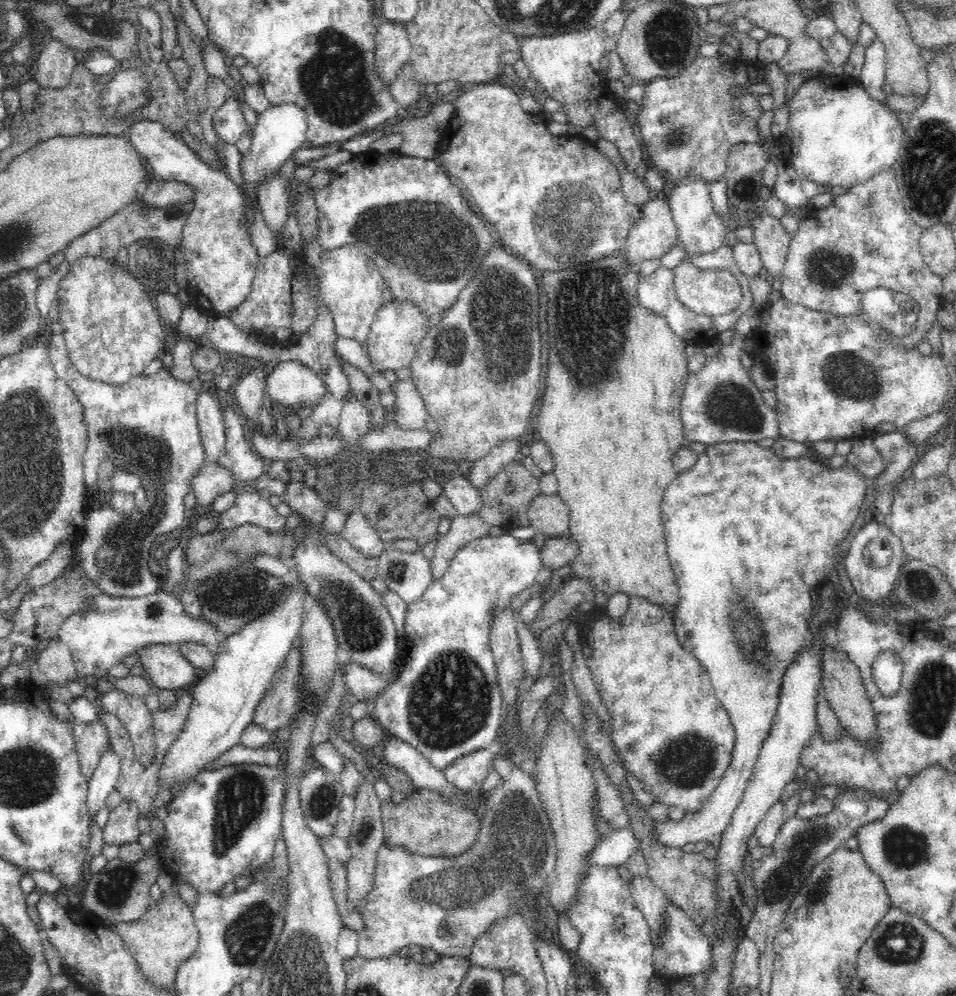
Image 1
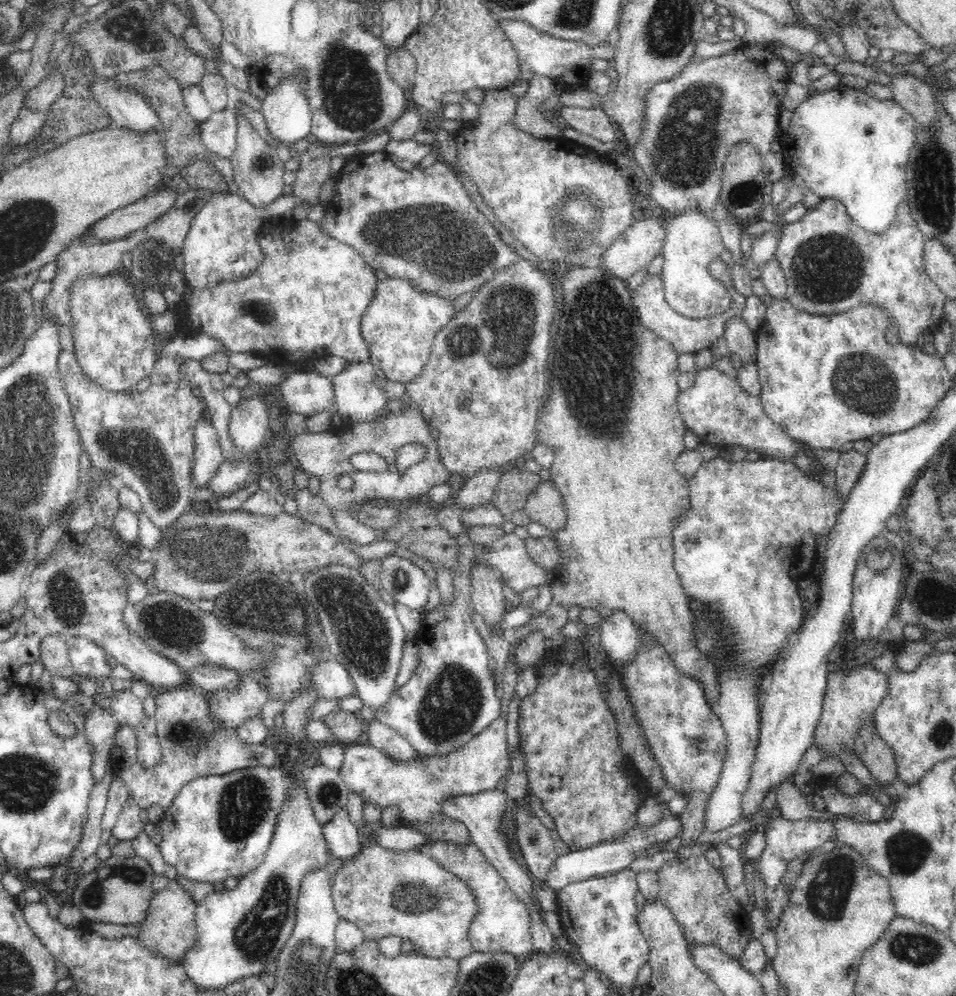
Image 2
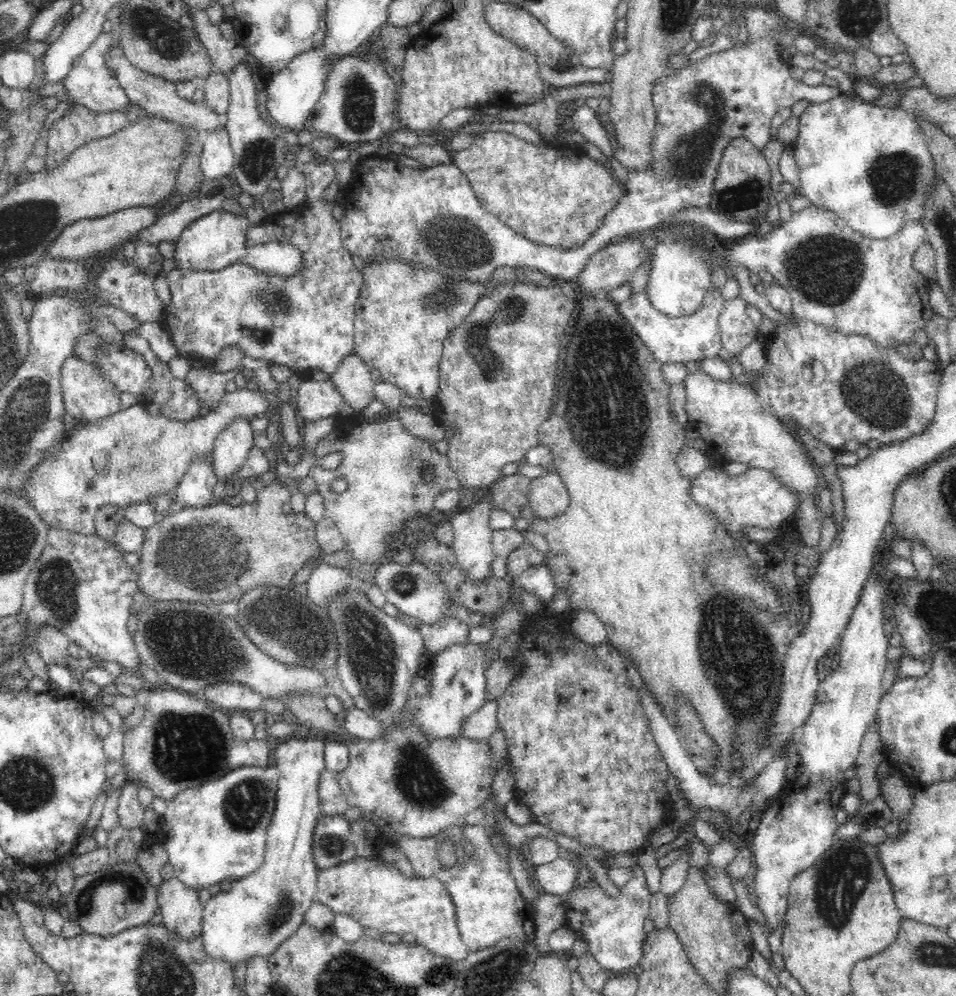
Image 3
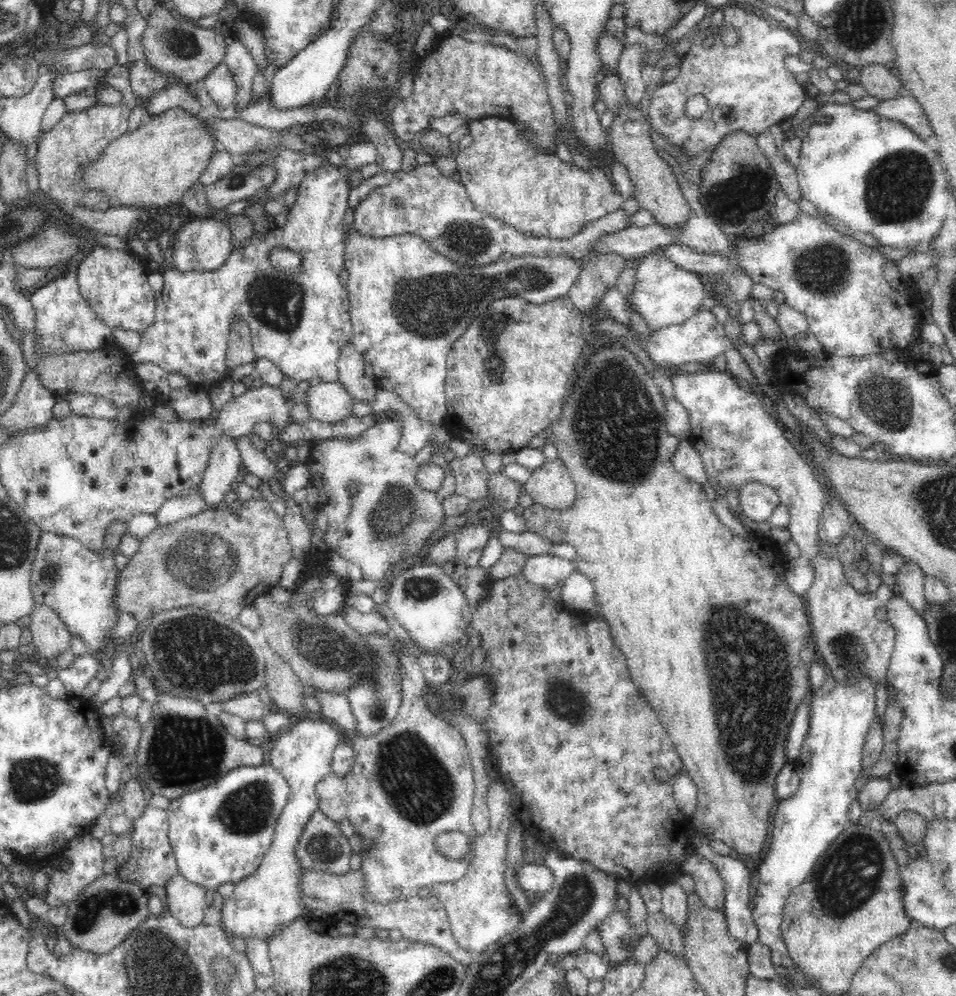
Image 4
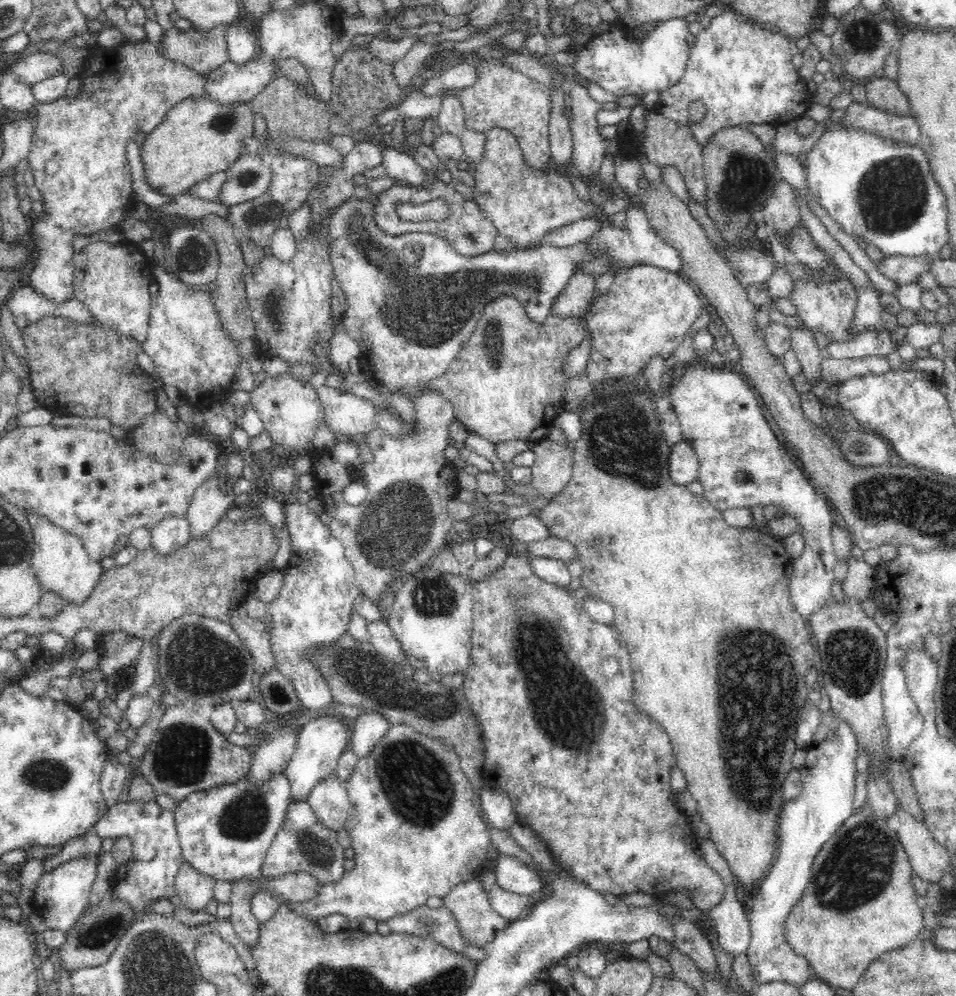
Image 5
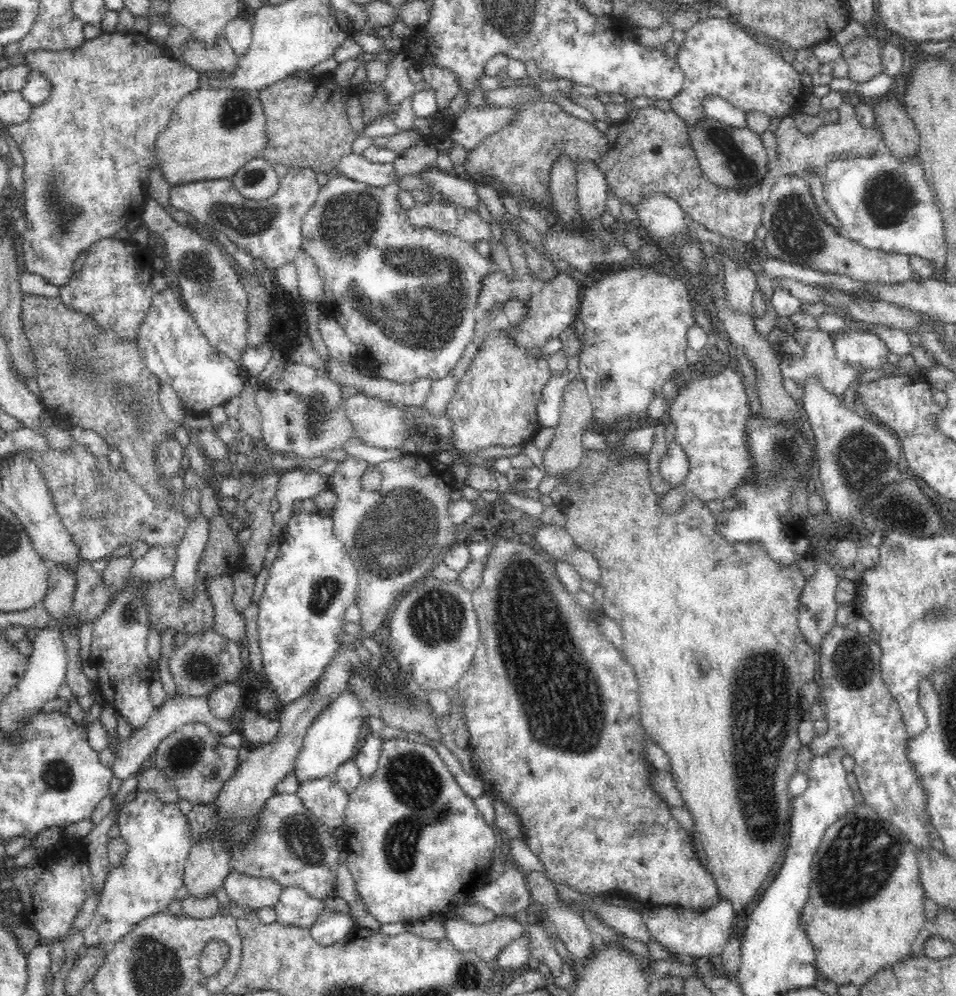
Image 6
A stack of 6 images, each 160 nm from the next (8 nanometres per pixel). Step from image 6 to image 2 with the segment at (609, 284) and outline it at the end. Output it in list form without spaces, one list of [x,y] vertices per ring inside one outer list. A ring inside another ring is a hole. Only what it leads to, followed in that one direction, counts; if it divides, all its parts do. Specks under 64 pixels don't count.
[[[688,208],[684,212],[672,214],[666,219],[667,234],[661,256],[664,264],[661,269],[663,291],[666,302],[686,318],[708,318],[719,315],[730,304],[730,287],[710,274],[710,262],[717,260],[725,245],[712,217],[703,212]]]

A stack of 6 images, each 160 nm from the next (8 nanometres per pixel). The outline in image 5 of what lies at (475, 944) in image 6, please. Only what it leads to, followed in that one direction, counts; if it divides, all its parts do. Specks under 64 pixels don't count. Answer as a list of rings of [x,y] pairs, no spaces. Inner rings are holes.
[[[420,906],[406,914],[386,920],[391,933],[414,934],[417,938],[434,939],[440,946],[452,949],[465,958],[480,962],[485,958],[484,947],[468,946],[458,921],[446,906]]]

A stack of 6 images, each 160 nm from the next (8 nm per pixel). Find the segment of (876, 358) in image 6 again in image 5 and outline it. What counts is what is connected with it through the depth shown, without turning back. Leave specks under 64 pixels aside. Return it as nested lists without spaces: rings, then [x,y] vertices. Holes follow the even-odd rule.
[[[866,330],[858,334],[852,342],[830,342],[823,357],[831,358],[866,358],[866,356],[888,356],[895,344],[890,339],[890,331]]]

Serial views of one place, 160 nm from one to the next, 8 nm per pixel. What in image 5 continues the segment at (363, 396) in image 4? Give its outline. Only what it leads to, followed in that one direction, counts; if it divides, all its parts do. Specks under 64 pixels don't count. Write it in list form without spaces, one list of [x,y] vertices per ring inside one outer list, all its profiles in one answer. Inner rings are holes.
[[[342,322],[338,324],[334,338],[330,340],[330,355],[344,374],[362,370],[363,356],[359,344],[348,334]]]

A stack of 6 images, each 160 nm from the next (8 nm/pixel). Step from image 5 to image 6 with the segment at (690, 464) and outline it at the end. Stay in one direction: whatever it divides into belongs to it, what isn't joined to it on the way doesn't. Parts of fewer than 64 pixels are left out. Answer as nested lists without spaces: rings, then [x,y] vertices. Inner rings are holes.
[[[676,441],[669,444],[660,460],[659,473],[662,480],[675,488],[687,478],[690,470],[689,458],[682,445],[676,444]]]

